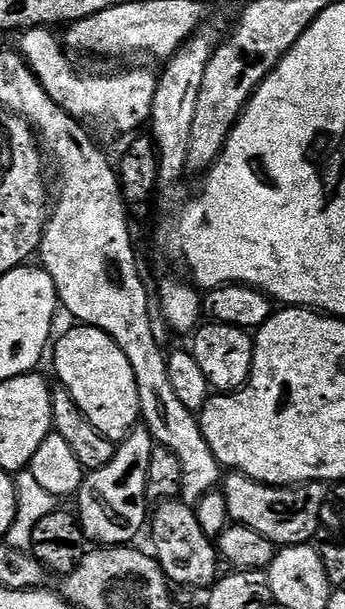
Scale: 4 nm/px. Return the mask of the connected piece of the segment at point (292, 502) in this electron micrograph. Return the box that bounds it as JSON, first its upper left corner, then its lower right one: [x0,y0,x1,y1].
[221,474,328,546]

